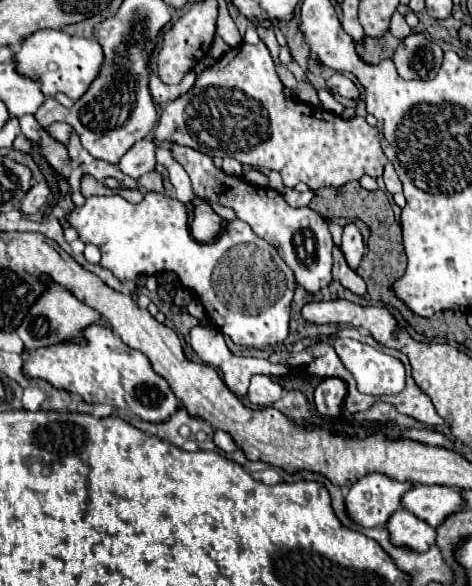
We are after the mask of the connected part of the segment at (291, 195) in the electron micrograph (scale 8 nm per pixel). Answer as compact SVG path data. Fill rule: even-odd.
M284 188L282 190L282 196L284 200L292 206L292 208L302 208L302 206L308 206L308 202L312 200L314 192L308 190L308 192L296 192L294 188Z

